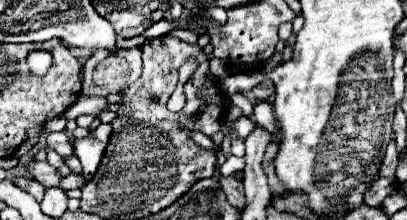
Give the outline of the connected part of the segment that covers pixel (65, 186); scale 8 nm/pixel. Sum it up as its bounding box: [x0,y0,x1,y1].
[60,173,87,191]

